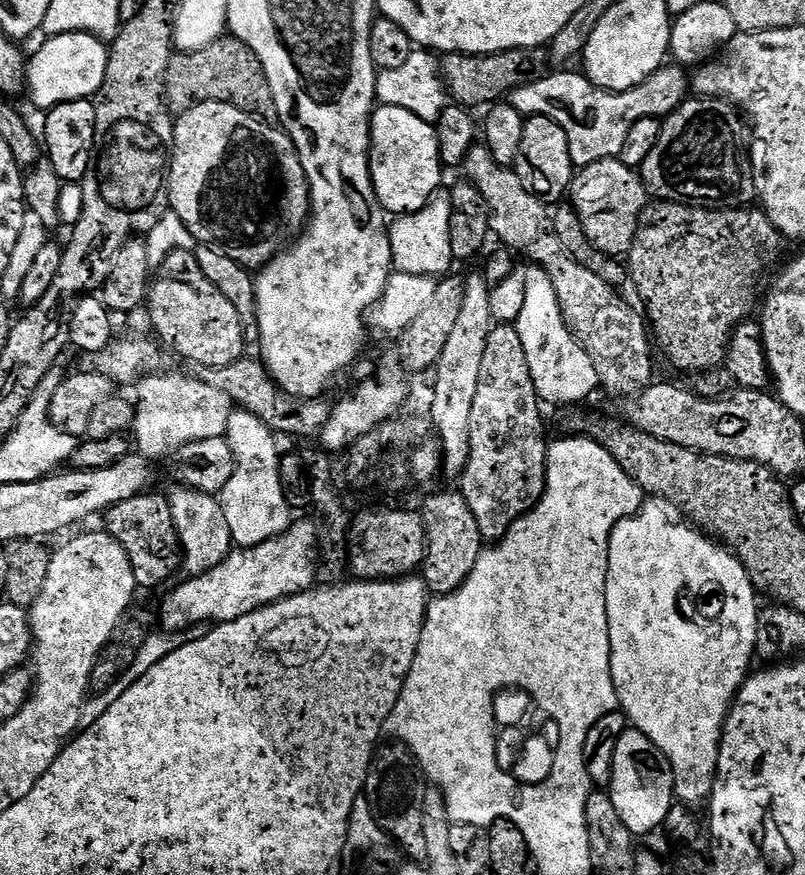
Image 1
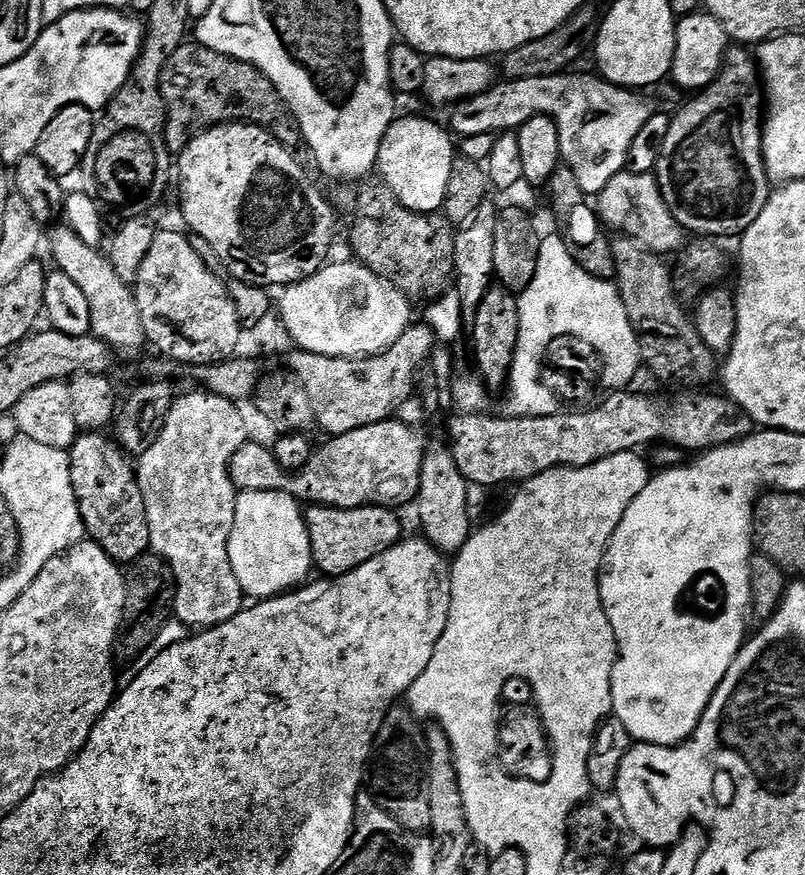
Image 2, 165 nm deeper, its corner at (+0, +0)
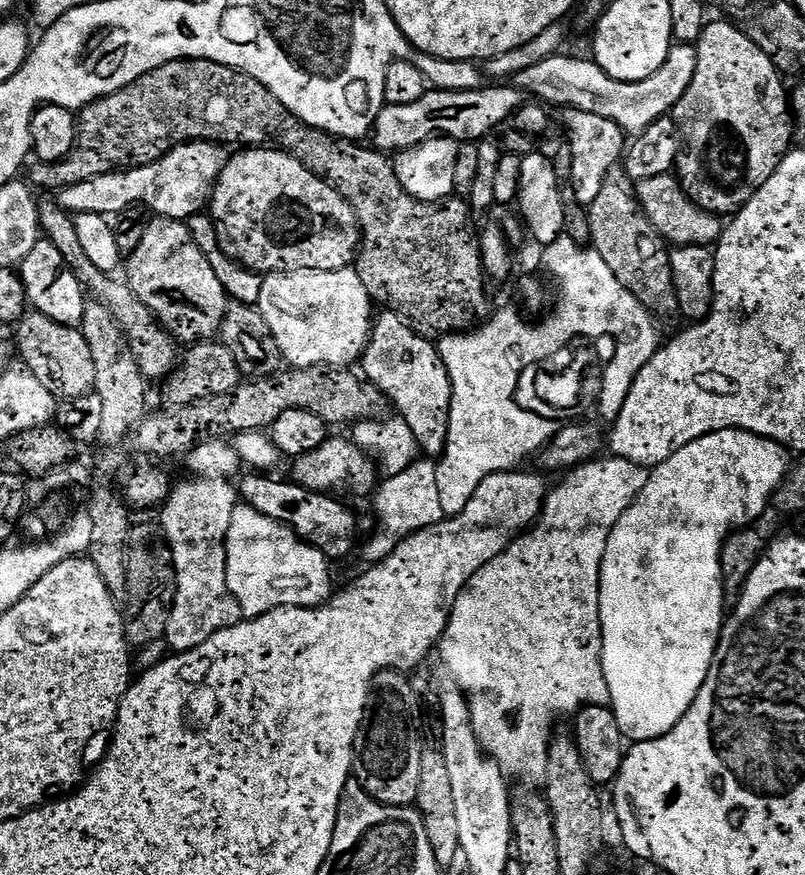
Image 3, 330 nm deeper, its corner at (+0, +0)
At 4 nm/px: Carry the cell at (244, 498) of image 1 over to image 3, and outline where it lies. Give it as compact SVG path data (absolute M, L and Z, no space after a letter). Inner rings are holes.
M241 503L237 506L230 518L226 550L228 592L234 594L234 598L238 598L238 606L245 617L262 616L270 610L279 608L319 608L333 595L332 572L328 569L330 560L312 544L301 540L292 529L260 514L248 504Z

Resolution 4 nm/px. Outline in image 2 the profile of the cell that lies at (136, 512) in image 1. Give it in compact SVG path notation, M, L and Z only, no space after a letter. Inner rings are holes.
M99 431L77 436L68 452L70 482L85 533L98 546L102 546L102 550L106 550L111 560L128 566L151 549L150 526L146 522L144 499L136 481L133 461L111 435L104 435L108 434Z

